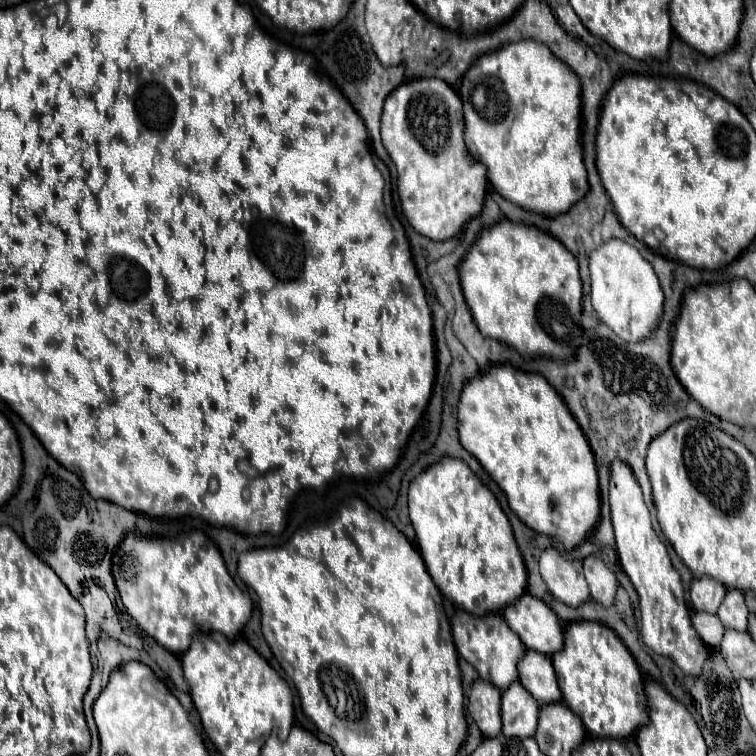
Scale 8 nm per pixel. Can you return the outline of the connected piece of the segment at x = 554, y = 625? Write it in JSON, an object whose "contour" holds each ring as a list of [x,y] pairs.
{"contour":[[[528,592],[522,594],[516,602],[508,604],[502,614],[508,626],[522,638],[522,644],[528,650],[552,656],[564,646],[560,620],[536,596]]]}

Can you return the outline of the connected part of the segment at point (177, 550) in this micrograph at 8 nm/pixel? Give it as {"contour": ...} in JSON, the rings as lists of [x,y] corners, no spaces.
{"contour":[[[198,530],[176,538],[128,532],[112,556],[112,576],[126,612],[140,630],[176,654],[188,650],[196,628],[232,638],[252,614],[252,602],[230,578],[220,550]]]}

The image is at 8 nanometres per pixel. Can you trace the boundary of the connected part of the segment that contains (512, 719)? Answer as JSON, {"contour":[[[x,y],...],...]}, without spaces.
{"contour":[[[512,682],[502,692],[502,734],[504,738],[534,736],[536,722],[538,722],[538,702],[520,682]]]}

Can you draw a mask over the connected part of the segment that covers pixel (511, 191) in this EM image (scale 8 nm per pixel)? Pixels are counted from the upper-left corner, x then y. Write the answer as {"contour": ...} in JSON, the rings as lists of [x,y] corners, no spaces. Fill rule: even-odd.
{"contour":[[[522,40],[482,54],[464,74],[460,98],[464,102],[466,146],[470,154],[488,168],[488,180],[502,198],[520,208],[556,216],[564,214],[588,192],[582,148],[578,144],[580,82],[566,64],[558,62],[558,58],[546,50],[546,46]]]}

